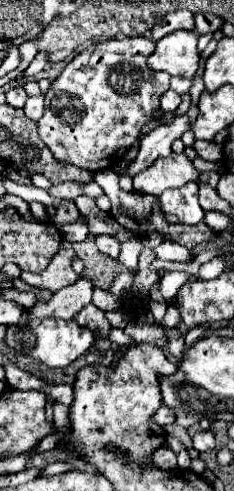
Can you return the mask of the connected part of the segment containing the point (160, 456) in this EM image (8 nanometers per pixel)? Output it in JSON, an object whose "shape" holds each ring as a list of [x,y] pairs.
{"shape":[[[160,447],[158,451],[154,451],[152,461],[154,461],[160,469],[174,469],[174,467],[178,467],[178,465],[176,465],[176,455],[174,455],[174,451],[172,451],[170,447]]]}

